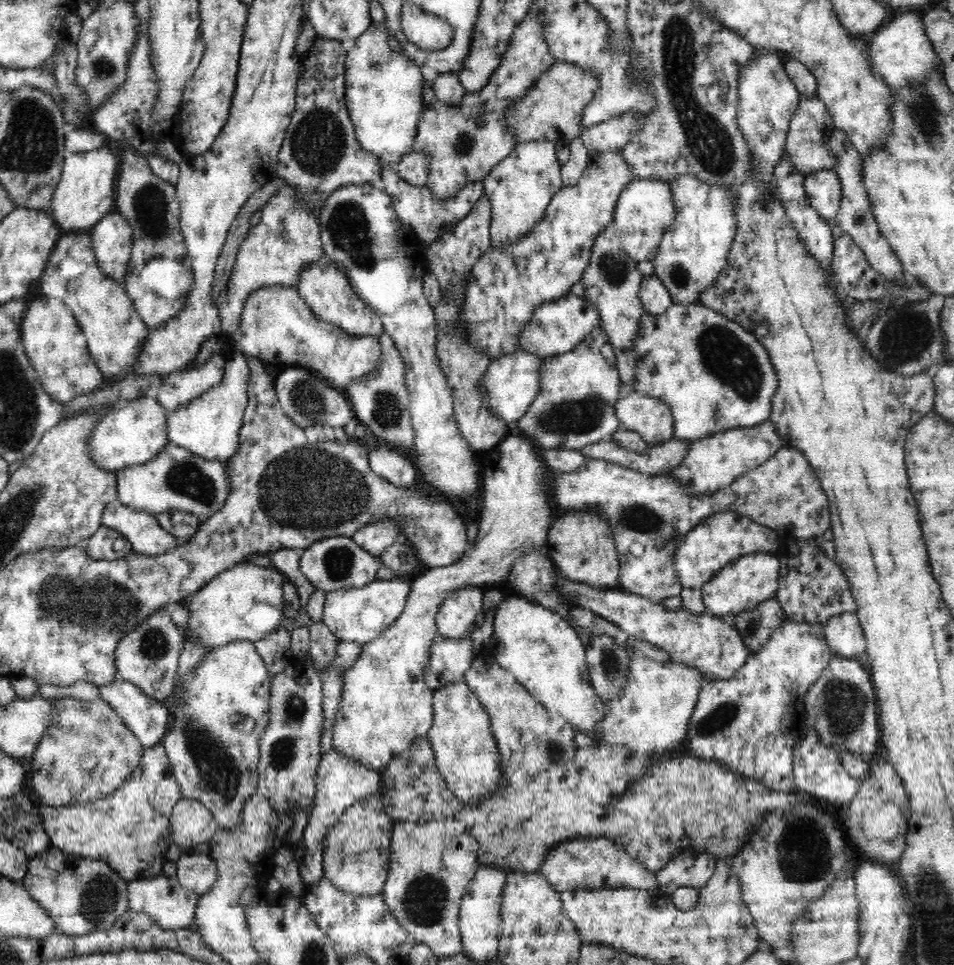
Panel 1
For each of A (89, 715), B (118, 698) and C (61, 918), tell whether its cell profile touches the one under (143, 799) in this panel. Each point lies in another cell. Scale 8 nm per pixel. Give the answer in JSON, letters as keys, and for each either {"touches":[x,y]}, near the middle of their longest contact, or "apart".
{"A":{"touches":[95,799]},"B":{"touches":[153,745]},"C":{"touches":[92,858]}}

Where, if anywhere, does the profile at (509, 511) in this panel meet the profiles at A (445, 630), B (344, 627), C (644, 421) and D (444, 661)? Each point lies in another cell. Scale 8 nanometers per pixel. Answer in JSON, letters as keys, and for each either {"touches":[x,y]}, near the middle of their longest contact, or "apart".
{"A":{"touches":[449,597]},"B":{"touches":[396,619]},"C":"apart","D":{"touches":[427,663]}}

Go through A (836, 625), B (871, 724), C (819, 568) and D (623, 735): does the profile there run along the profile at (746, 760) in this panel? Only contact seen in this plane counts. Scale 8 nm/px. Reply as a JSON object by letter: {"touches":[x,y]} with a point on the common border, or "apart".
{"A":{"touches":[826,640]},"B":{"touches":[812,682]},"C":{"touches":[803,622]},"D":{"touches":[695,706]}}

